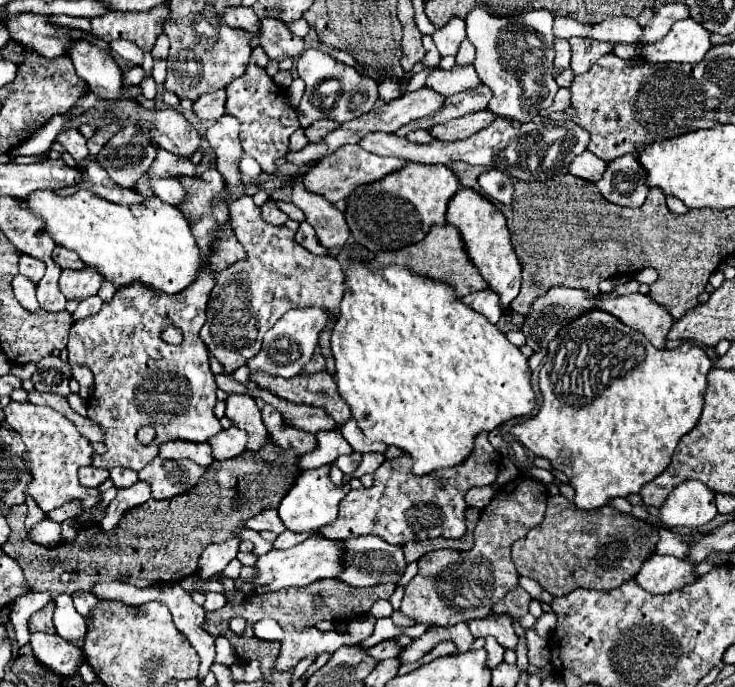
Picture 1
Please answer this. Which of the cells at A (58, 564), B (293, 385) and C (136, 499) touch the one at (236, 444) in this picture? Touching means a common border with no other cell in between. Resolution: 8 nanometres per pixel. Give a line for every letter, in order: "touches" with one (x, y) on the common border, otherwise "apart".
A: touches (230, 457)
B: apart
C: apart

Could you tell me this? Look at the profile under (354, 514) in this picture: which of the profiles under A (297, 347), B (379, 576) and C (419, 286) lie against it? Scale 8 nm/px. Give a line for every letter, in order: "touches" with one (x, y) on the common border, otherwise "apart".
A: apart
B: touches (377, 536)
C: touches (446, 466)

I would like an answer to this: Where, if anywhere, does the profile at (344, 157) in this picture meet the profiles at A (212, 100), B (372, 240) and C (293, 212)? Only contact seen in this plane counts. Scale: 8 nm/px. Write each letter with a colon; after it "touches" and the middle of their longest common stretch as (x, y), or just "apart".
A: apart
B: touches (378, 179)
C: apart

